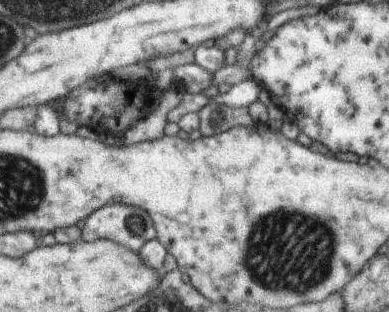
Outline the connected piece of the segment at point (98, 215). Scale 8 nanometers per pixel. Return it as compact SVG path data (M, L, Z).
M113 202L92 211L84 219L80 240L109 240L135 252L155 238L156 230L153 230L151 221L144 209Z

